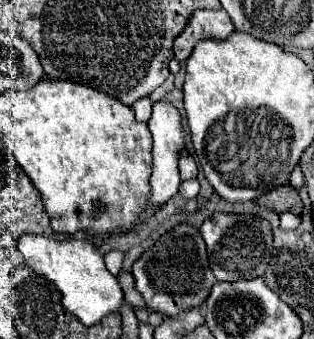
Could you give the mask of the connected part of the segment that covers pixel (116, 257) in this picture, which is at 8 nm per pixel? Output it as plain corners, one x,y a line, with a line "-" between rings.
109,250
107,254
105,254
105,264
107,264
107,268
117,276
119,272
121,272
121,262
123,262
123,250

